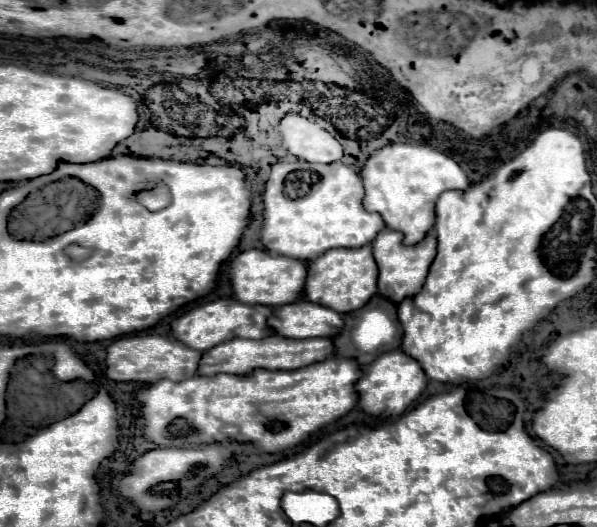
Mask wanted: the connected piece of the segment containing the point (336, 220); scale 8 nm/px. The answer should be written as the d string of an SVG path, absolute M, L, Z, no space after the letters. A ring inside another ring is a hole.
M279 162L273 166L271 176L265 184L263 194L263 232L261 242L269 252L297 258L311 262L317 256L325 254L331 248L361 248L365 244L371 244L377 234L385 228L385 222L381 214L367 212L361 204L363 200L363 182L361 176L345 166L343 162L331 162L331 164L311 164L311 162Z

